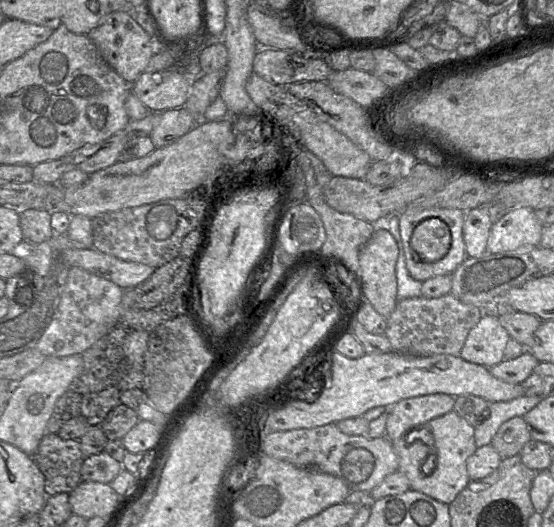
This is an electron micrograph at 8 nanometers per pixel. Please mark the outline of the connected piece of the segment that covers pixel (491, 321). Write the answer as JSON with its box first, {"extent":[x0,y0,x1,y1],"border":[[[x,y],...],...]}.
{"extent":[459,311,510,368],"border":[[[486,311],[468,333],[459,355],[468,362],[490,368],[504,360],[509,339],[510,335],[499,316],[493,311]]]}

